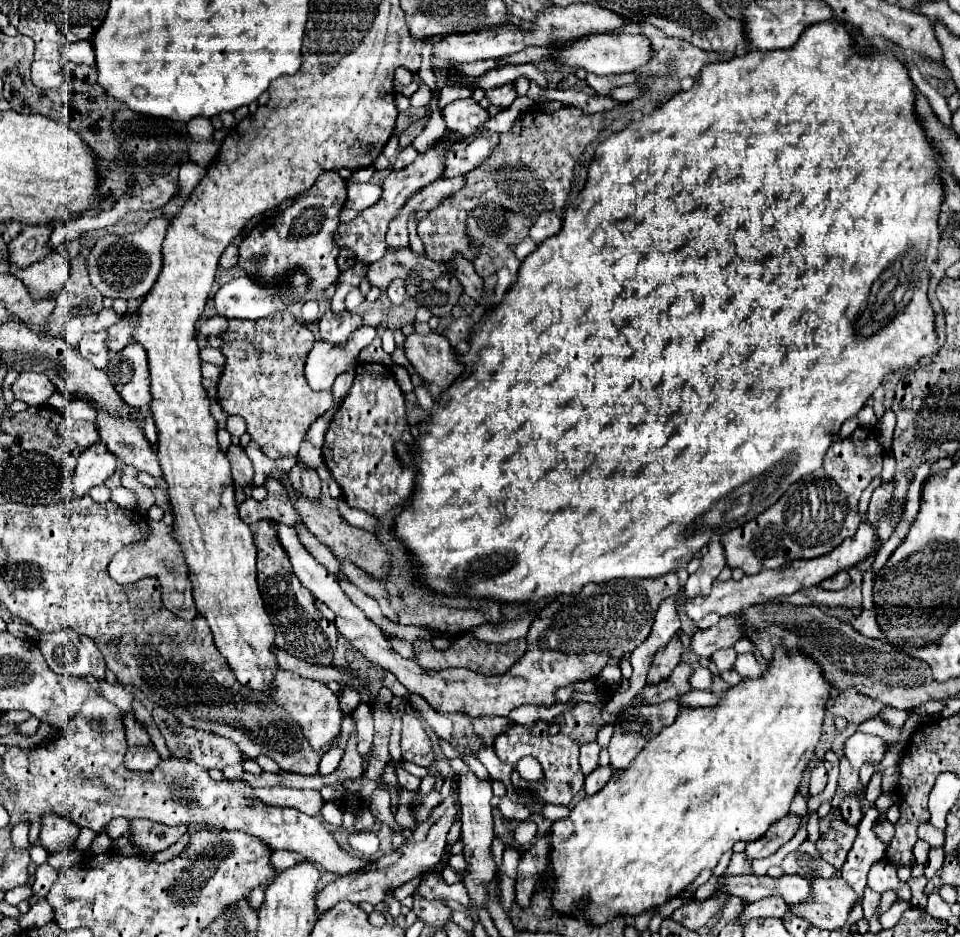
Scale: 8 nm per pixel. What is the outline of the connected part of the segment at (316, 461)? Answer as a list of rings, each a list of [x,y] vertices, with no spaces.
[[[304,441],[302,447],[300,447],[300,451],[298,451],[298,461],[304,463],[308,469],[316,471],[322,465],[322,451]]]

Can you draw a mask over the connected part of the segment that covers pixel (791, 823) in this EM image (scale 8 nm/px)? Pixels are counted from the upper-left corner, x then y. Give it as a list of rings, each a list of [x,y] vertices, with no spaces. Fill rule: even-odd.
[[[786,815],[784,819],[780,819],[780,823],[774,823],[768,829],[768,835],[764,835],[764,839],[758,839],[756,843],[746,845],[746,851],[744,851],[746,861],[752,865],[754,859],[764,859],[764,857],[776,853],[784,843],[788,843],[794,837],[794,833],[800,827],[800,821],[802,821],[802,817]]]

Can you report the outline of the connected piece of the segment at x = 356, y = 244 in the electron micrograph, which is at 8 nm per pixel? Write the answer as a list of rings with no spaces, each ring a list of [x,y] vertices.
[[[444,141],[444,143],[436,145],[434,149],[430,149],[430,151],[422,153],[422,155],[418,155],[416,161],[414,161],[412,165],[404,167],[402,171],[388,173],[388,175],[384,177],[384,183],[382,183],[382,197],[380,197],[380,201],[374,203],[372,207],[360,211],[352,221],[338,225],[338,229],[336,229],[336,233],[334,233],[336,245],[338,245],[338,247],[348,247],[348,249],[354,253],[356,261],[360,261],[360,263],[374,263],[374,261],[382,259],[382,257],[384,257],[384,249],[386,249],[386,247],[384,247],[384,237],[386,237],[386,231],[388,231],[390,221],[398,217],[398,213],[402,211],[402,207],[406,205],[406,201],[408,201],[416,191],[420,191],[422,187],[426,187],[426,185],[430,185],[432,181],[438,179],[440,171],[444,169],[444,147],[446,147],[446,145],[448,145],[448,143]]]

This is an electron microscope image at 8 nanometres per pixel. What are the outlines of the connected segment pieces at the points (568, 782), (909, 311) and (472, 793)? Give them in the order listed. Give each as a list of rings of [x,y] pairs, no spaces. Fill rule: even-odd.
[[[580,703],[578,707],[574,707],[572,711],[564,713],[558,721],[558,733],[550,735],[548,733],[548,725],[546,723],[536,723],[534,727],[524,727],[524,725],[512,725],[508,729],[508,733],[498,735],[496,743],[494,743],[494,751],[500,757],[500,761],[510,763],[514,767],[512,773],[512,785],[518,789],[524,789],[526,793],[534,795],[536,799],[542,799],[544,803],[558,803],[558,805],[568,805],[572,801],[572,797],[584,787],[584,773],[580,769],[578,763],[578,749],[582,743],[594,741],[596,739],[596,731],[598,727],[602,727],[604,723],[614,723],[616,715],[602,715],[602,705],[590,705],[590,703]],[[532,755],[534,759],[538,759],[538,763],[542,765],[542,773],[544,777],[540,781],[526,781],[518,775],[516,771],[516,763],[526,757]]]
[[[832,19],[824,23],[810,25],[798,39],[796,45],[790,49],[774,49],[774,51],[756,51],[750,49],[742,57],[732,57],[728,61],[718,61],[704,65],[694,87],[688,91],[676,93],[672,99],[658,105],[652,113],[646,113],[640,121],[630,123],[624,131],[612,133],[606,141],[602,141],[596,149],[596,155],[592,159],[588,181],[582,189],[582,193],[574,199],[574,203],[564,211],[562,229],[552,239],[546,239],[542,245],[532,251],[524,263],[520,265],[518,281],[516,285],[504,295],[504,299],[492,309],[492,317],[482,325],[482,329],[476,329],[470,339],[470,351],[466,355],[460,355],[460,361],[466,365],[464,373],[442,393],[442,401],[438,403],[438,409],[430,415],[430,423],[422,425],[420,439],[412,443],[414,453],[408,449],[406,443],[396,443],[396,451],[402,459],[402,463],[418,463],[418,475],[416,475],[416,491],[412,499],[408,501],[406,509],[396,519],[396,535],[402,539],[406,549],[414,555],[420,565],[416,571],[422,575],[422,585],[426,585],[432,591],[456,595],[462,589],[468,597],[484,597],[500,599],[500,601],[538,601],[552,595],[576,595],[584,585],[588,583],[604,583],[618,577],[628,579],[646,579],[646,577],[660,577],[670,571],[678,571],[682,565],[686,565],[716,533],[726,533],[732,527],[744,525],[752,521],[756,515],[772,507],[780,495],[786,493],[786,489],[796,483],[798,479],[814,473],[822,467],[824,455],[828,447],[832,445],[832,437],[840,431],[840,425],[854,417],[870,399],[874,389],[882,385],[882,379],[888,373],[894,373],[898,369],[912,369],[922,357],[930,357],[938,351],[938,335],[934,329],[936,313],[928,299],[928,283],[930,283],[930,265],[938,261],[938,249],[940,249],[940,229],[938,229],[938,217],[942,213],[942,201],[944,201],[944,187],[940,179],[940,165],[938,165],[938,151],[930,143],[924,127],[920,125],[914,109],[916,101],[916,87],[910,79],[908,67],[896,57],[890,49],[878,49],[878,51],[864,51],[856,49],[854,35],[848,31],[846,23]]]
[[[452,757],[450,761],[452,771],[460,777],[458,779],[458,787],[460,787],[460,803],[462,803],[462,841],[464,841],[464,857],[468,861],[468,873],[464,877],[464,885],[468,887],[468,895],[470,899],[480,905],[486,907],[486,899],[488,899],[488,881],[492,881],[492,877],[496,875],[496,865],[492,861],[492,853],[490,853],[490,845],[494,839],[494,831],[492,831],[492,785],[490,781],[482,781],[478,779],[470,767],[464,763],[462,757]]]

